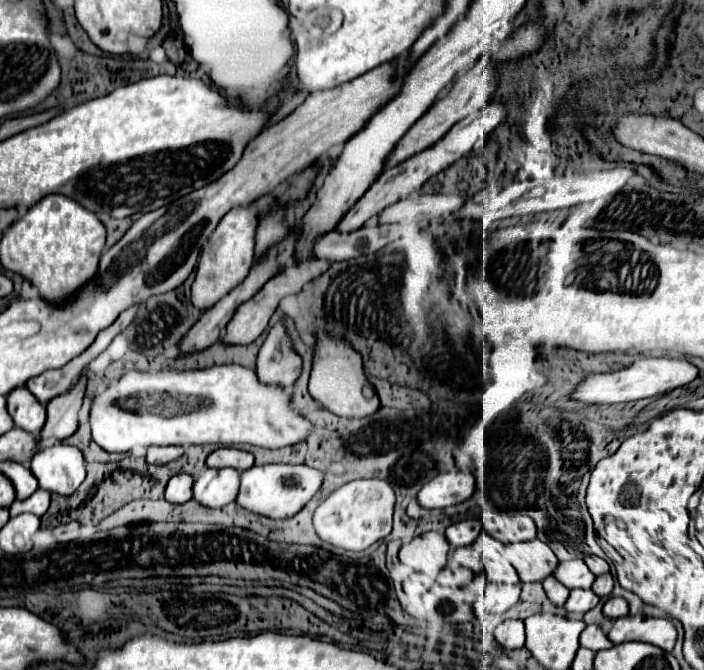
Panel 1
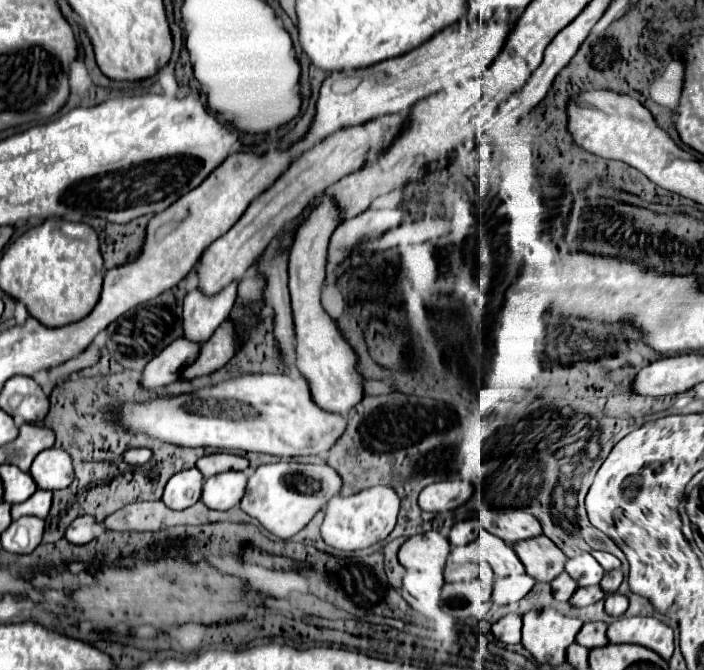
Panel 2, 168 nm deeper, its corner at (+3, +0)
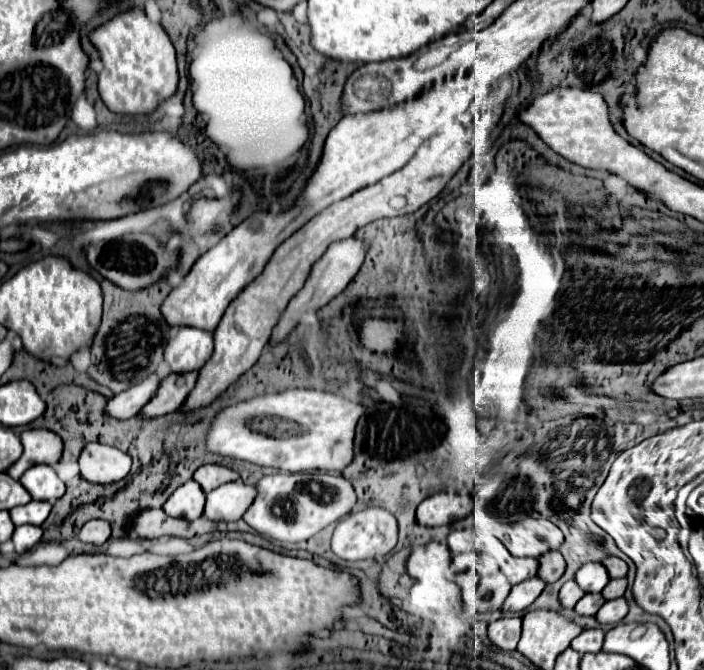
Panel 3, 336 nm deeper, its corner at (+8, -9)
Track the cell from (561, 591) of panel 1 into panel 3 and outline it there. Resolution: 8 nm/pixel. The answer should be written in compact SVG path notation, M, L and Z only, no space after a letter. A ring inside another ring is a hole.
M571 579L571 581L563 583L563 587L561 587L561 591L559 591L559 601L561 601L561 605L563 605L563 607L573 609L573 607L575 607L575 603L577 603L583 595L585 595L585 593L583 593L583 589L581 589L581 587L577 587L577 583Z

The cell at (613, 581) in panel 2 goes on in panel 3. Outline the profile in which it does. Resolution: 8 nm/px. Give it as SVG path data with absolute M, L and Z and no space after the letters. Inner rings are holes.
M613 579L613 581L609 581L609 583L605 585L603 597L605 597L605 599L617 599L617 597L623 597L625 589L627 589L627 579Z

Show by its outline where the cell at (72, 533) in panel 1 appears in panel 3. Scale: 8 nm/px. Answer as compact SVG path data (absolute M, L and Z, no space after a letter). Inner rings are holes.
M101 519L87 521L79 531L81 543L91 543L91 545L97 545L97 547L103 545L109 537L111 537L111 527L109 527L107 521L101 521Z

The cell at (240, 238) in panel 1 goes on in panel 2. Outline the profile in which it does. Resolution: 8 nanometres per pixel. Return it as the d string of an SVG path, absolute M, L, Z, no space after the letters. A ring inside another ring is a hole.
M232 282L216 296L204 296L198 290L192 290L184 298L182 336L186 336L186 340L194 340L196 344L204 344L230 316L230 310L236 300L236 286L238 282Z

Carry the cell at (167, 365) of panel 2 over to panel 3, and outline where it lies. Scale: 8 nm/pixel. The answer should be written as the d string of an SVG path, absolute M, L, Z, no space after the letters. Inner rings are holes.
M151 373L149 377L145 377L143 381L139 381L133 387L129 387L127 391L117 393L109 401L109 413L113 413L113 417L121 417L121 419L129 419L129 417L141 413L141 409L157 393L159 385L161 385L161 379L157 377L157 373Z

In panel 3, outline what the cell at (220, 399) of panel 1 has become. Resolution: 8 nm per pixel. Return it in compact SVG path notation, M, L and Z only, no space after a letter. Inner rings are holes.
M285 389L279 393L265 393L223 407L213 419L205 435L207 451L249 461L263 467L275 467L283 471L341 471L353 459L353 437L357 419L365 413L363 405L355 405L343 397L317 389Z

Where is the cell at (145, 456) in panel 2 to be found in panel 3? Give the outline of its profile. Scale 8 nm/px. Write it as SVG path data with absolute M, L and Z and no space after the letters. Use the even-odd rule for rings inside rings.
M85 445L79 457L81 475L91 483L121 481L131 469L131 457L109 445Z

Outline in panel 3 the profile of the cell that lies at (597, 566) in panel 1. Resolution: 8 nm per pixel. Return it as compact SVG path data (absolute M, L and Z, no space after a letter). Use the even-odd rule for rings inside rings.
M605 557L601 563L605 565L611 579L619 579L619 577L627 575L627 563L619 557Z

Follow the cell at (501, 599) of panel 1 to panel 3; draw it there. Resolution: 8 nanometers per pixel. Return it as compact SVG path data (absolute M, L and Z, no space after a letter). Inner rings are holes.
M533 577L529 581L513 585L513 589L507 595L505 605L501 607L501 611L503 613L517 613L517 611L527 609L541 595L543 589L545 589L545 583L539 577Z

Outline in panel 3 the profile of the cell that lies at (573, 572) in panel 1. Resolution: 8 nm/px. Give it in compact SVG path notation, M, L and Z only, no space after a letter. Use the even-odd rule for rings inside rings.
M585 563L575 573L575 581L585 593L601 593L609 583L609 575L601 563Z

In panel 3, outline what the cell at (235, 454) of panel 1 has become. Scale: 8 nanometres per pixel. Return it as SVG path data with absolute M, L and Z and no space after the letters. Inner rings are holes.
M201 465L193 479L201 485L201 489L205 493L213 491L215 487L219 487L221 483L229 483L229 481L237 481L239 479L239 473L233 471L233 469L227 469L223 465Z

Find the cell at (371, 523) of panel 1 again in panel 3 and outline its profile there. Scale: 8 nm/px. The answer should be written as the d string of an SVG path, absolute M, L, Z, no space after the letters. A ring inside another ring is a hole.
M367 507L357 513L345 515L331 537L331 551L345 559L345 561L357 561L357 559L373 559L387 555L397 543L397 521L395 517L383 509L383 507Z

